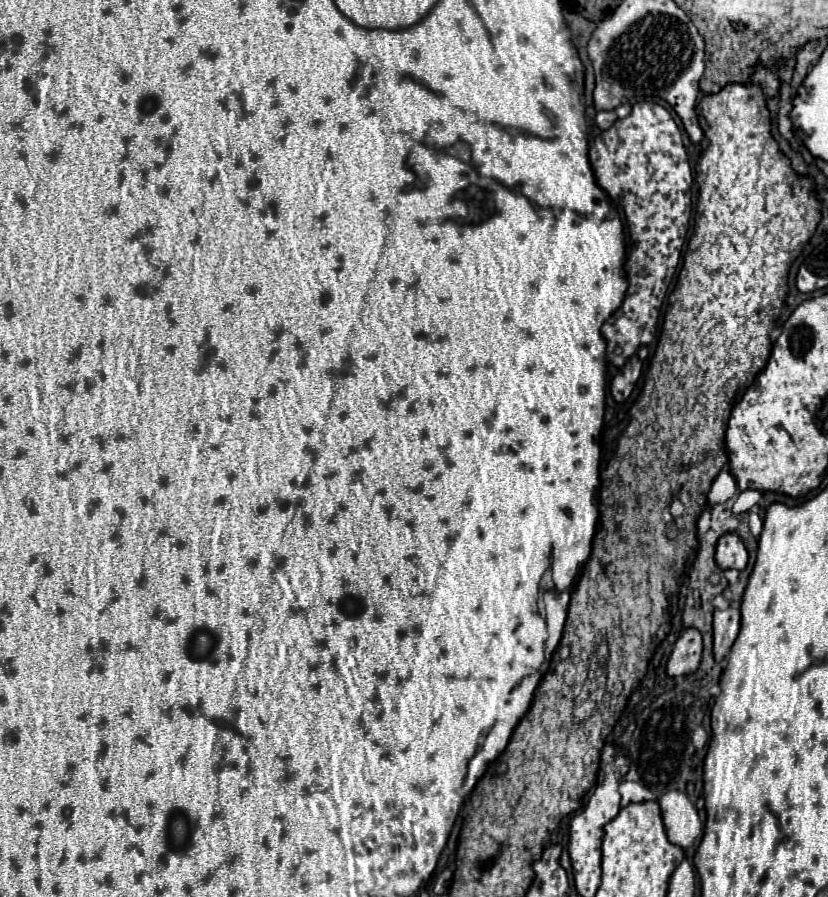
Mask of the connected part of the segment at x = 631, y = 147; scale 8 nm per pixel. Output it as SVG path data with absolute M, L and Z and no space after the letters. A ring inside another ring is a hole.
M654 102L634 104L630 116L616 120L612 128L602 132L590 148L590 166L600 188L614 204L624 208L630 232L628 290L622 306L602 324L608 360L622 368L640 346L656 338L660 308L680 262L690 224L692 170L674 118L664 106Z

